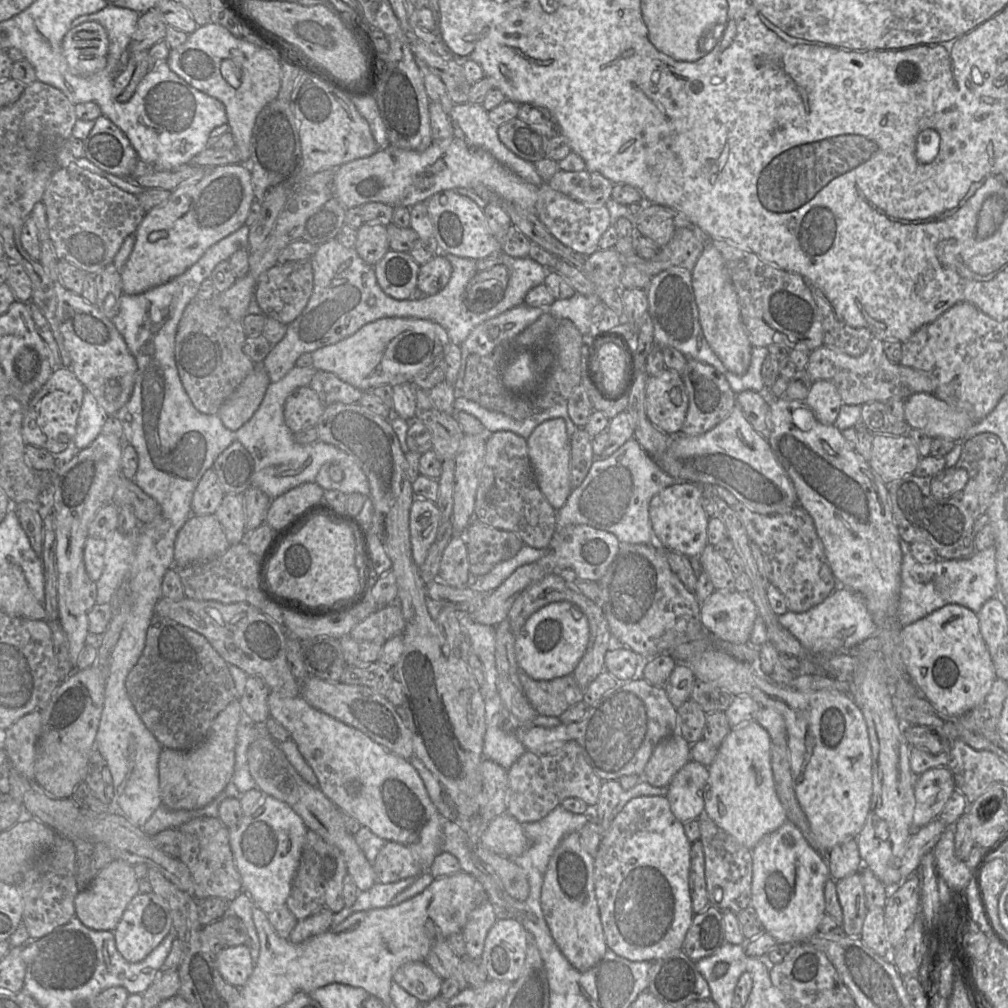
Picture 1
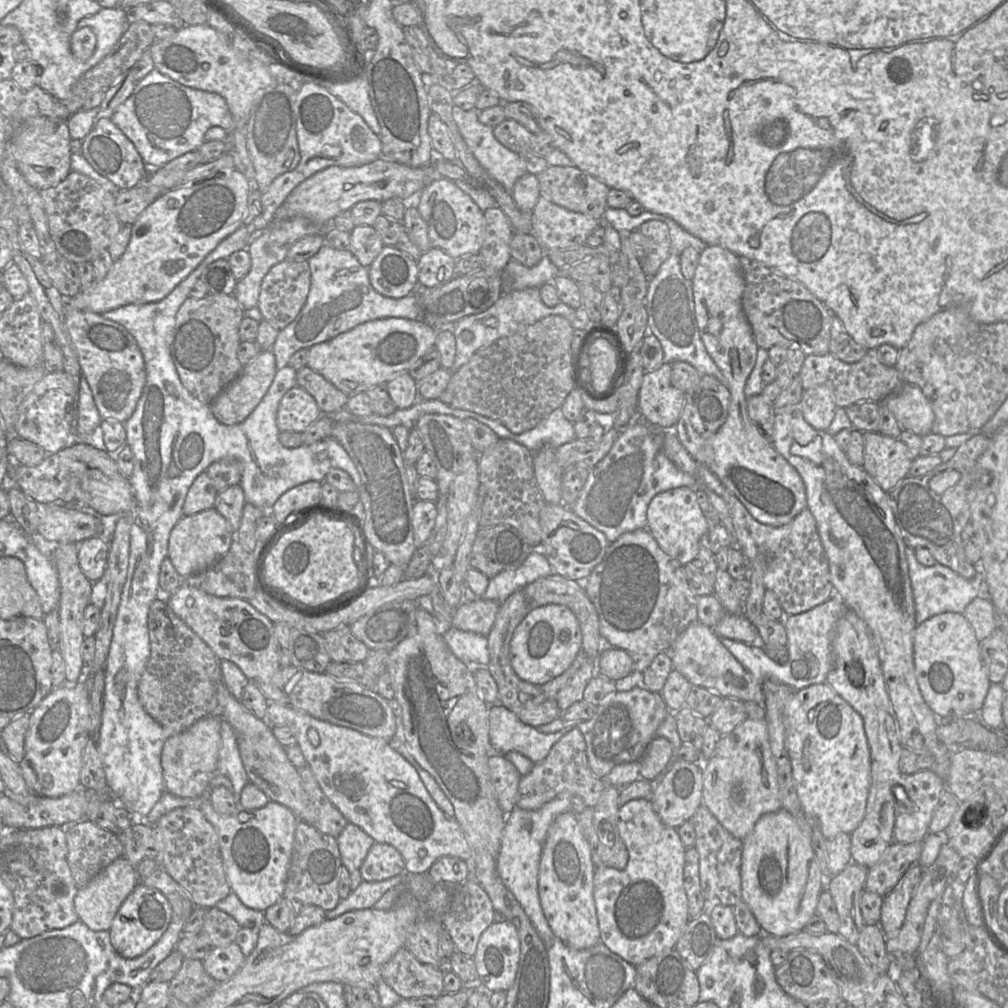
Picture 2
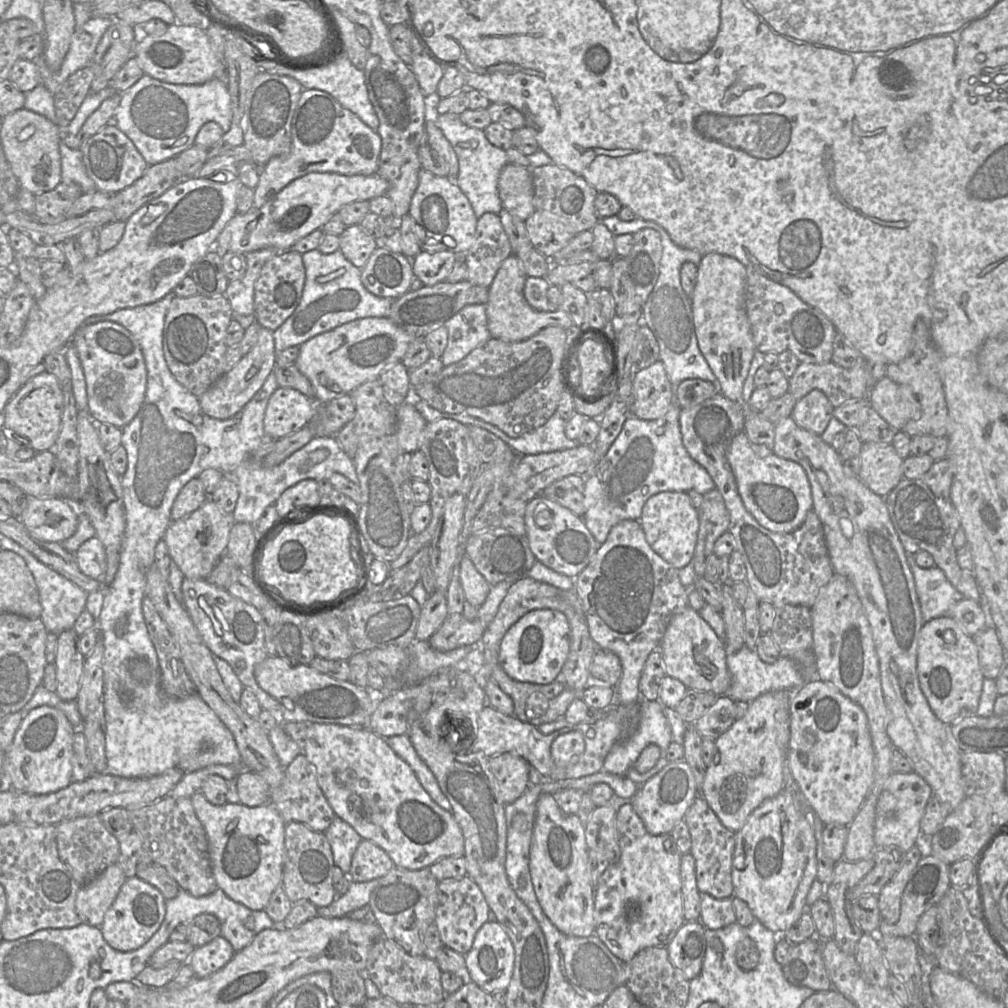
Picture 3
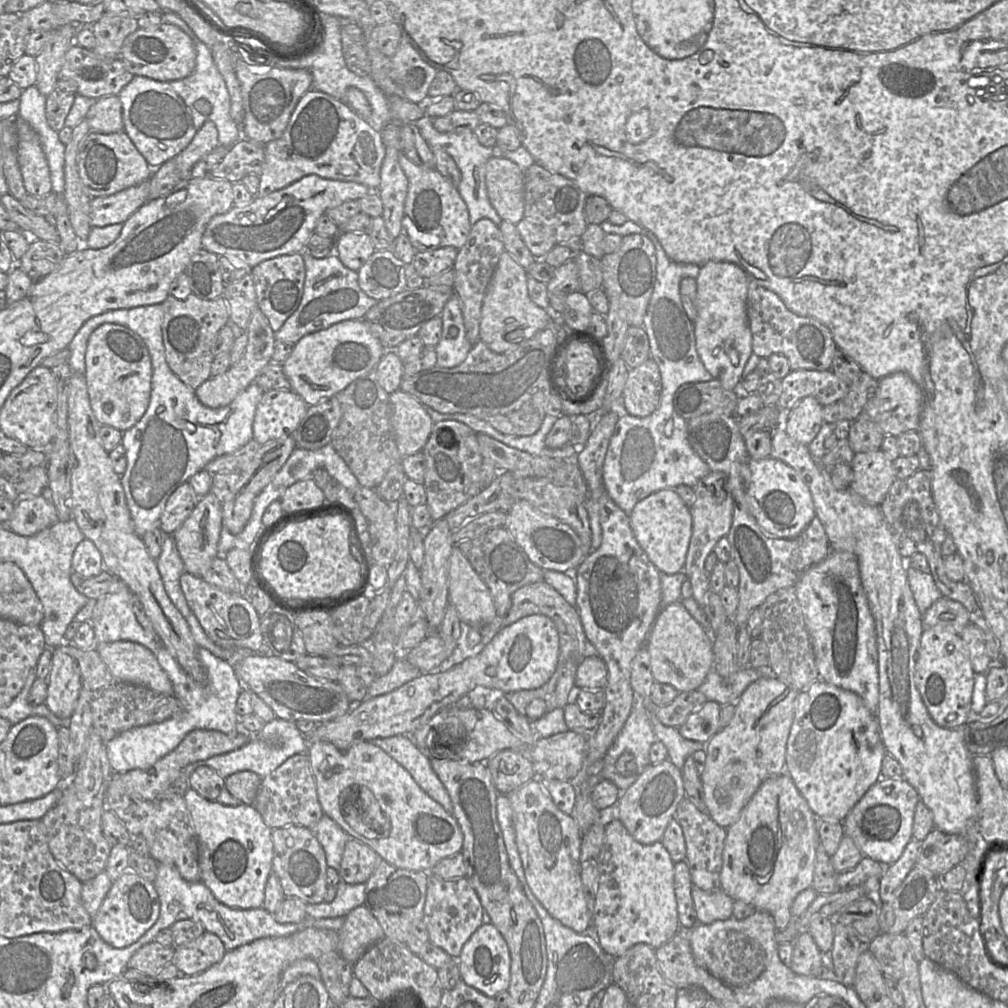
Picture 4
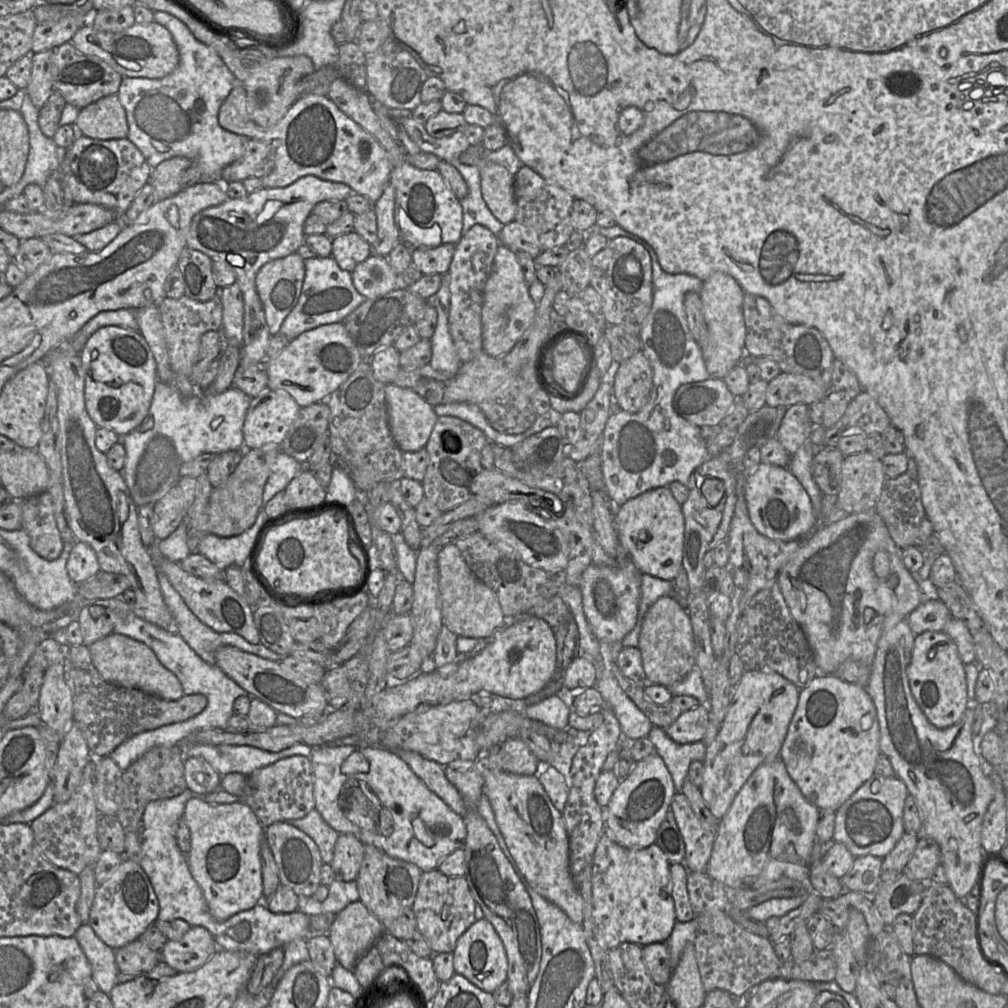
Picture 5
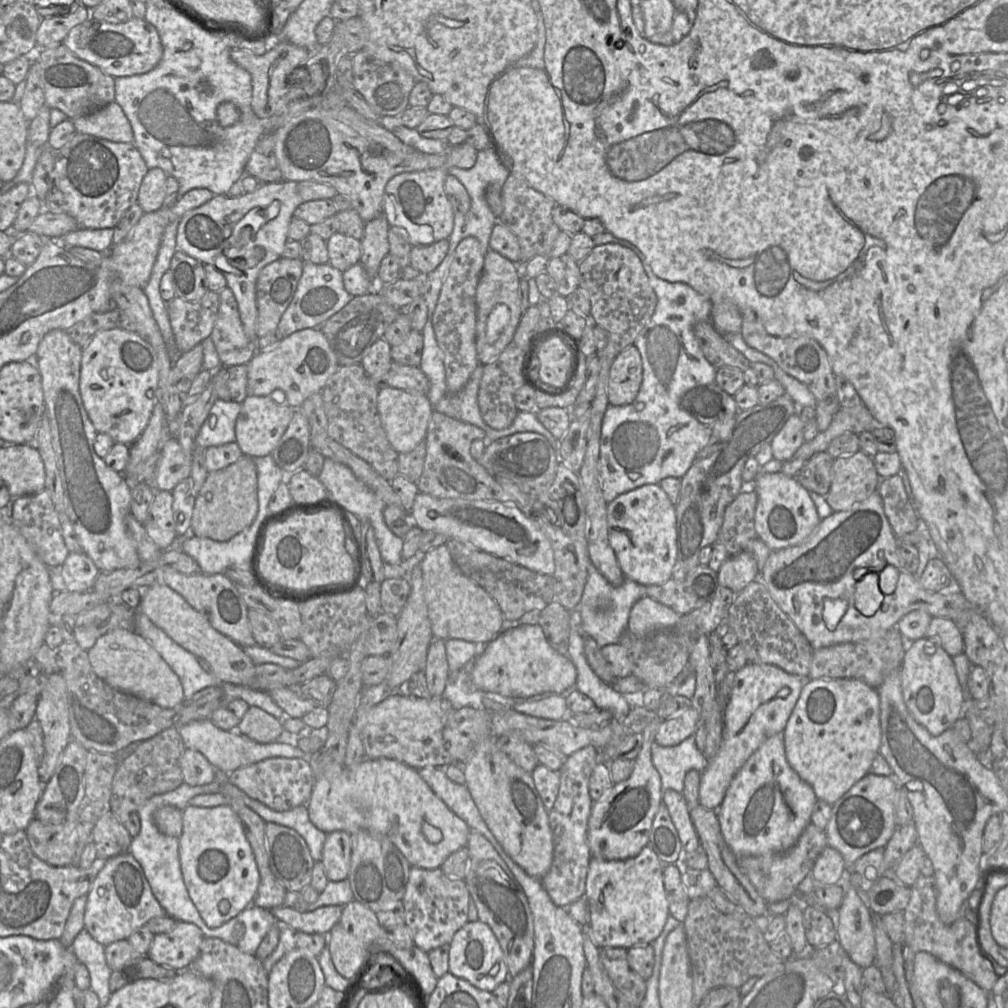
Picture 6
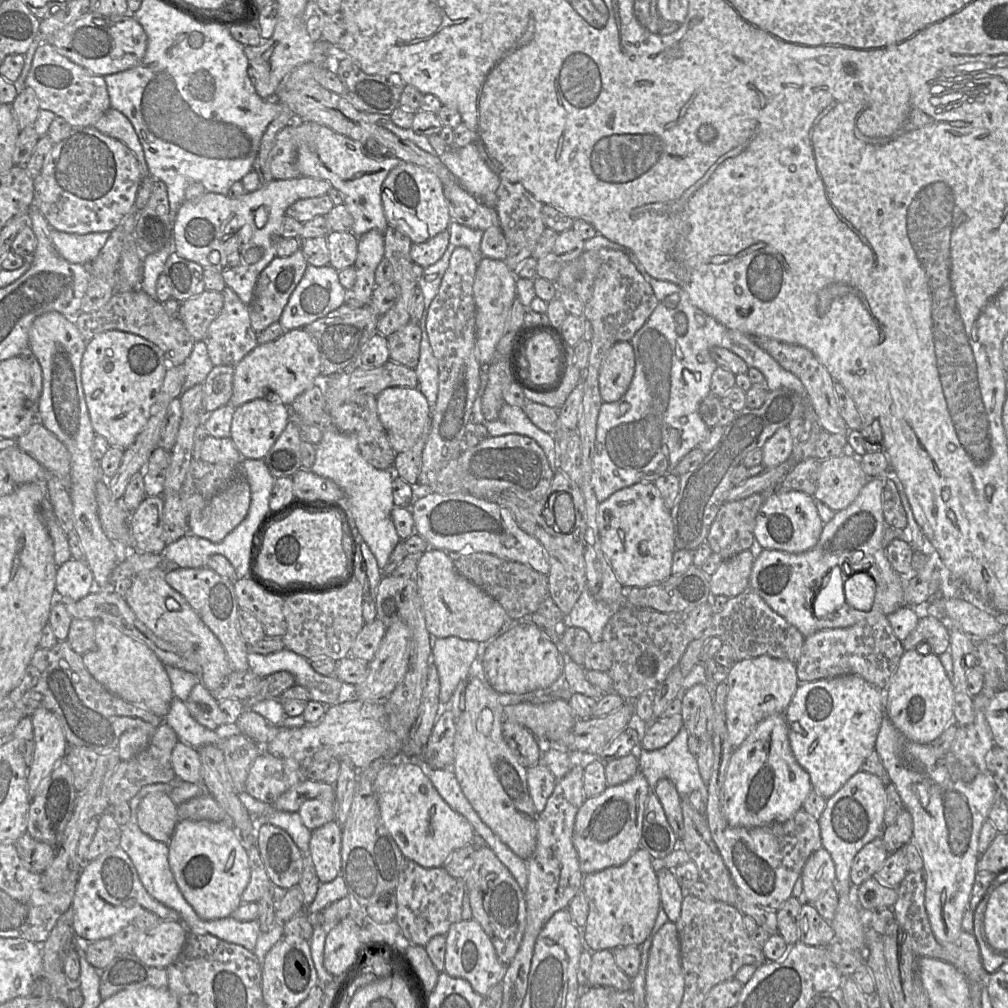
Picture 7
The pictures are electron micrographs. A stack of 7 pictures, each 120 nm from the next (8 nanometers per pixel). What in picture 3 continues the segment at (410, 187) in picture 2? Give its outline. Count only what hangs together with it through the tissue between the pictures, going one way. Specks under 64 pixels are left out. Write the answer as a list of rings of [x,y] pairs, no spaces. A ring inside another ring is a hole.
[[[311,172],[289,183],[262,207],[252,207],[244,214],[237,212],[218,236],[216,253],[222,257],[226,252],[247,254],[264,248],[290,250],[301,238],[321,229],[345,205],[386,195],[388,188],[388,182],[378,173],[347,176],[333,172]]]

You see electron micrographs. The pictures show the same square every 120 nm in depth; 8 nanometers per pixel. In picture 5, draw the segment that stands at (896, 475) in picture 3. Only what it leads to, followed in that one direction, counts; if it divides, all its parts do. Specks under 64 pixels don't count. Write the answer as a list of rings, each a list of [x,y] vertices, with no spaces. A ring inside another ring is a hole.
[[[869,451],[845,457],[838,506],[848,514],[875,509],[886,479],[882,462]]]

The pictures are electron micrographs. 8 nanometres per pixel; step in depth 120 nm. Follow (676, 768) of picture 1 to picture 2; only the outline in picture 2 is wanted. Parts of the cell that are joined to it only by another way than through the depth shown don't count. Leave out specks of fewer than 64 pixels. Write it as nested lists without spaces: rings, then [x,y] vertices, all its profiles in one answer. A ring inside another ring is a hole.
[[[655,737],[647,746],[640,760],[640,778],[649,782],[656,782],[661,773],[674,760],[672,744],[663,737]]]

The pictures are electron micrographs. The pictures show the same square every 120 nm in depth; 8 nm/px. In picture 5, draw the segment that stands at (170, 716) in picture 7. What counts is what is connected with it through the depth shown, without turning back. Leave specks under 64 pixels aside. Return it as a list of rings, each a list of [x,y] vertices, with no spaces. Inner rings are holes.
[[[297,743],[280,752],[269,752],[249,745],[193,745],[186,751],[186,757],[205,759],[221,776],[238,772],[246,776],[254,770],[278,760],[295,755],[310,758],[312,747]]]

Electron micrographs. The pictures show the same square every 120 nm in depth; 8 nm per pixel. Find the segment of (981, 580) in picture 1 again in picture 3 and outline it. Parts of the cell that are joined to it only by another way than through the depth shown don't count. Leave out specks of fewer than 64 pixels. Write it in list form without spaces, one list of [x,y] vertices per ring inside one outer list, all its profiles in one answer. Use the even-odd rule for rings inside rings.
[[[907,553],[907,560],[914,576],[924,623],[946,615],[955,603],[964,598],[939,567],[920,567],[913,553]]]

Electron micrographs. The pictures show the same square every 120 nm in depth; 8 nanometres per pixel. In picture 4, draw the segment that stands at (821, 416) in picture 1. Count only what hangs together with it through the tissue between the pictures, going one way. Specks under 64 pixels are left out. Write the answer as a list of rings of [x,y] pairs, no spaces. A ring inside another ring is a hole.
[[[811,396],[801,399],[790,411],[785,411],[785,432],[804,445],[815,439],[823,423],[823,406]]]

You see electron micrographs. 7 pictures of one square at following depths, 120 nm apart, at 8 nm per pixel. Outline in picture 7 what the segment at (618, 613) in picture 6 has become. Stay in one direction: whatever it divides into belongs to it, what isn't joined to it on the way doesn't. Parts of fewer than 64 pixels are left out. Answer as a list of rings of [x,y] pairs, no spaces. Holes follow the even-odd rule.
[[[587,587],[581,593],[572,611],[566,617],[566,625],[583,628],[592,642],[601,642],[603,629],[609,619],[625,604],[608,604],[596,600]]]

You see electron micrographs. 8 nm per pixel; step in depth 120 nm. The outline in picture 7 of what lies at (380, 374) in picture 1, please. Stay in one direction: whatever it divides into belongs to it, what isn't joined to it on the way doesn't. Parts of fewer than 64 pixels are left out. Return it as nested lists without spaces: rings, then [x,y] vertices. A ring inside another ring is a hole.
[[[304,329],[285,331],[278,339],[258,344],[235,367],[233,376],[232,396],[227,405],[237,408],[246,402],[264,399],[268,392],[276,393],[282,404],[290,406],[294,399],[306,389],[319,385],[321,360],[316,343]]]

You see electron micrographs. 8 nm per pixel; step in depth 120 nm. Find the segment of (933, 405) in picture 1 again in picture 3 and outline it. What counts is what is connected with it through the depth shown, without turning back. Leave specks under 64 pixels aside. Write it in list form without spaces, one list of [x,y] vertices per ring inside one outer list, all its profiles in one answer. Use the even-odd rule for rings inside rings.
[[[886,375],[868,394],[872,408],[896,431],[902,431],[910,420],[921,417],[921,404],[908,385],[894,382]]]

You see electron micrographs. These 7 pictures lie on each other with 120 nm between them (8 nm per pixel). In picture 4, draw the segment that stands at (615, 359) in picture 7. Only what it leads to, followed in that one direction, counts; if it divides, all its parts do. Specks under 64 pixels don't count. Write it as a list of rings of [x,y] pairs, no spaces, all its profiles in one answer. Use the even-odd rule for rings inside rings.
[[[648,358],[635,368],[629,369],[621,395],[623,410],[635,417],[653,413],[661,397],[662,382],[658,365]]]

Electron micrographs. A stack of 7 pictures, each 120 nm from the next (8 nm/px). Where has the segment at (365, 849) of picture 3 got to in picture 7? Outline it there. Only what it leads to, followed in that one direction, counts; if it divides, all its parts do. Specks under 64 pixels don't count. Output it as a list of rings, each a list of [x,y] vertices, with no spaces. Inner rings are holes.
[[[330,821],[312,831],[310,859],[320,883],[331,882],[341,870],[342,826]]]

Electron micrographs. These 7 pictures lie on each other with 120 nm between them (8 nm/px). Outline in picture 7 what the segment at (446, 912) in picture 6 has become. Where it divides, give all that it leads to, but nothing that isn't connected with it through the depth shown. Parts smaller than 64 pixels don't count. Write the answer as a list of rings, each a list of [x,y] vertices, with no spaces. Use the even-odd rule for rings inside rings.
[[[403,859],[396,888],[395,921],[407,942],[425,947],[436,935],[446,935],[453,923],[462,920],[463,880],[455,879],[443,867],[423,868],[412,860]]]

